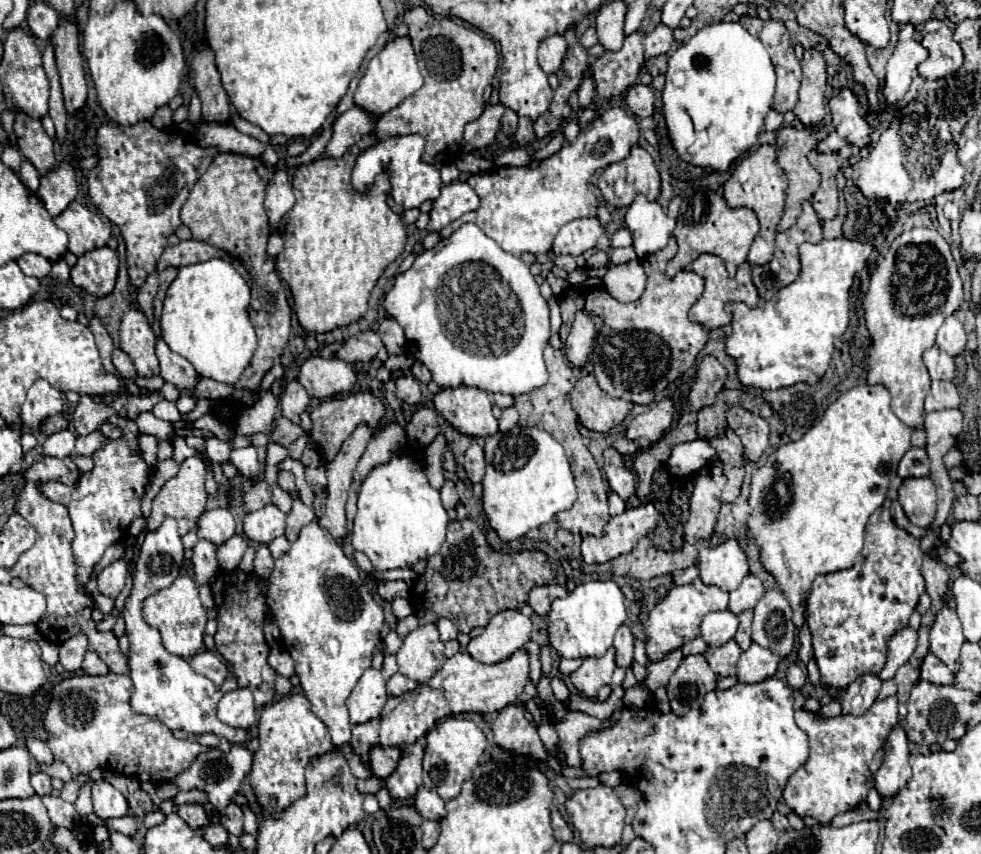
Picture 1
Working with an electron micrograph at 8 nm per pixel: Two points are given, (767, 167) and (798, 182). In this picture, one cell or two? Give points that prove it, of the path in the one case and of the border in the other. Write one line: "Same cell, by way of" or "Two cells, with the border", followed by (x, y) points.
Two cells, with the border (776, 145), (778, 164), (781, 166), (781, 169), (785, 171), (788, 179), (785, 208), (783, 216), (781, 217), (780, 223), (777, 227), (778, 232)

